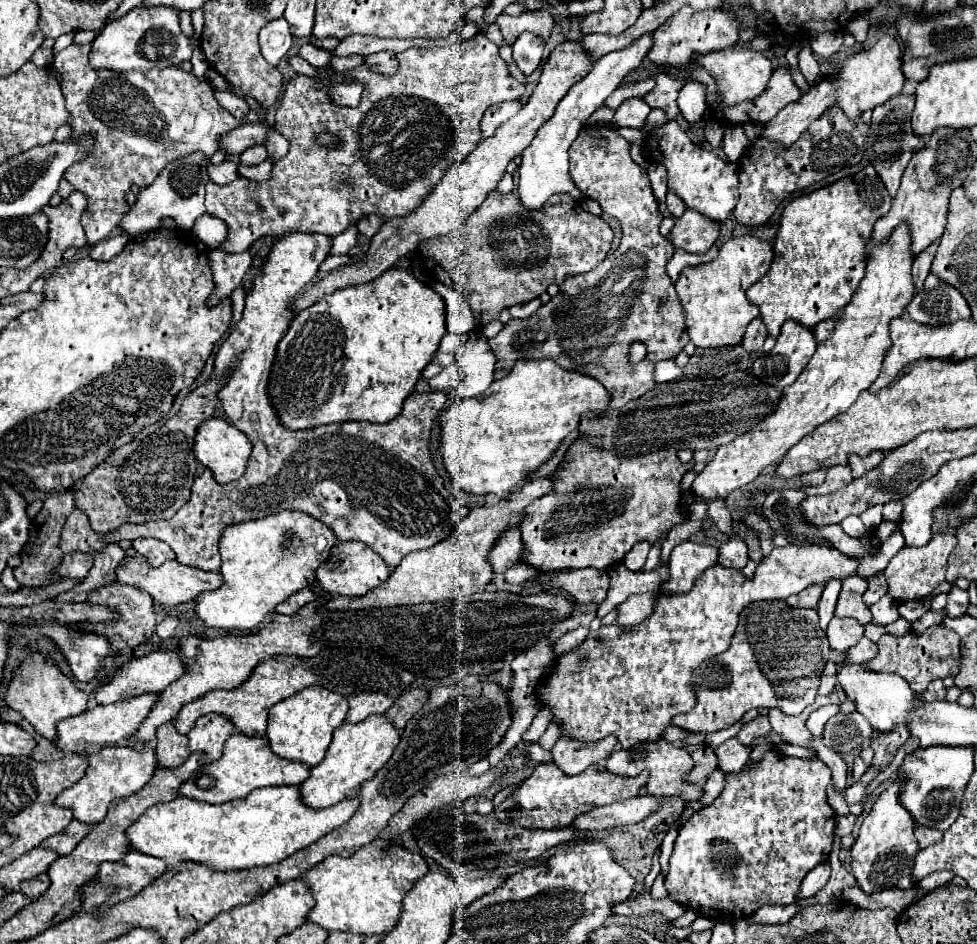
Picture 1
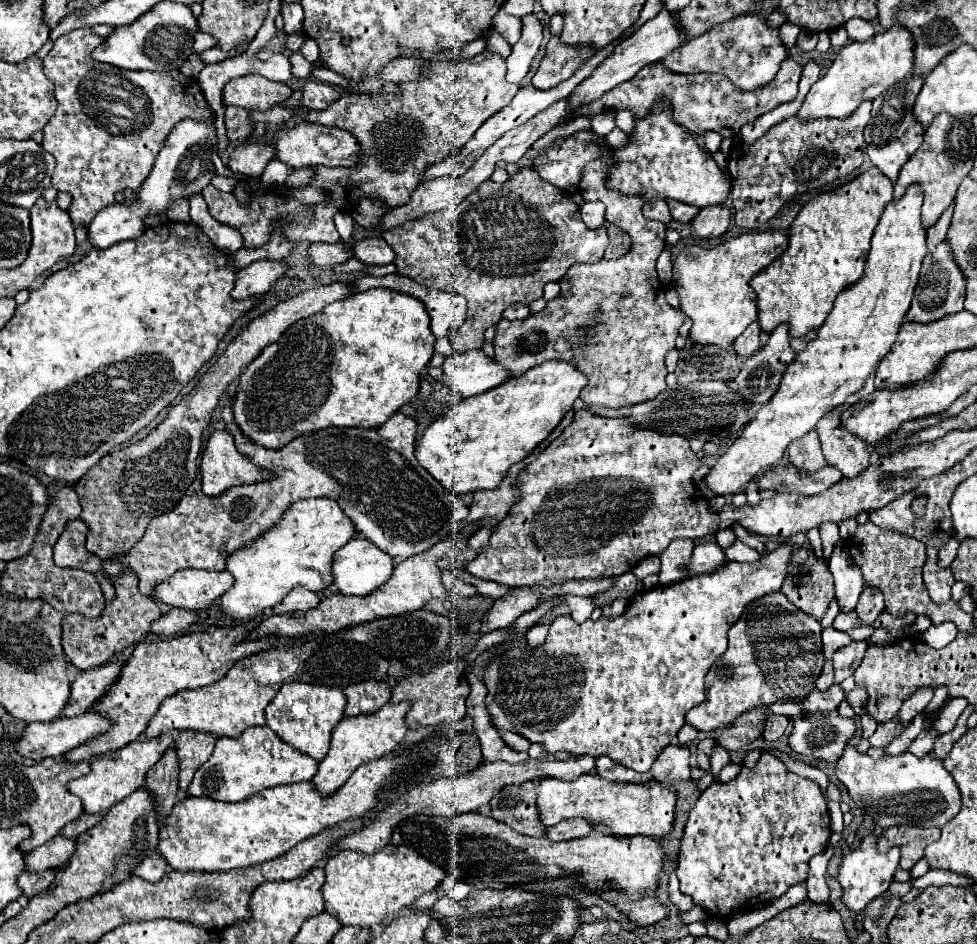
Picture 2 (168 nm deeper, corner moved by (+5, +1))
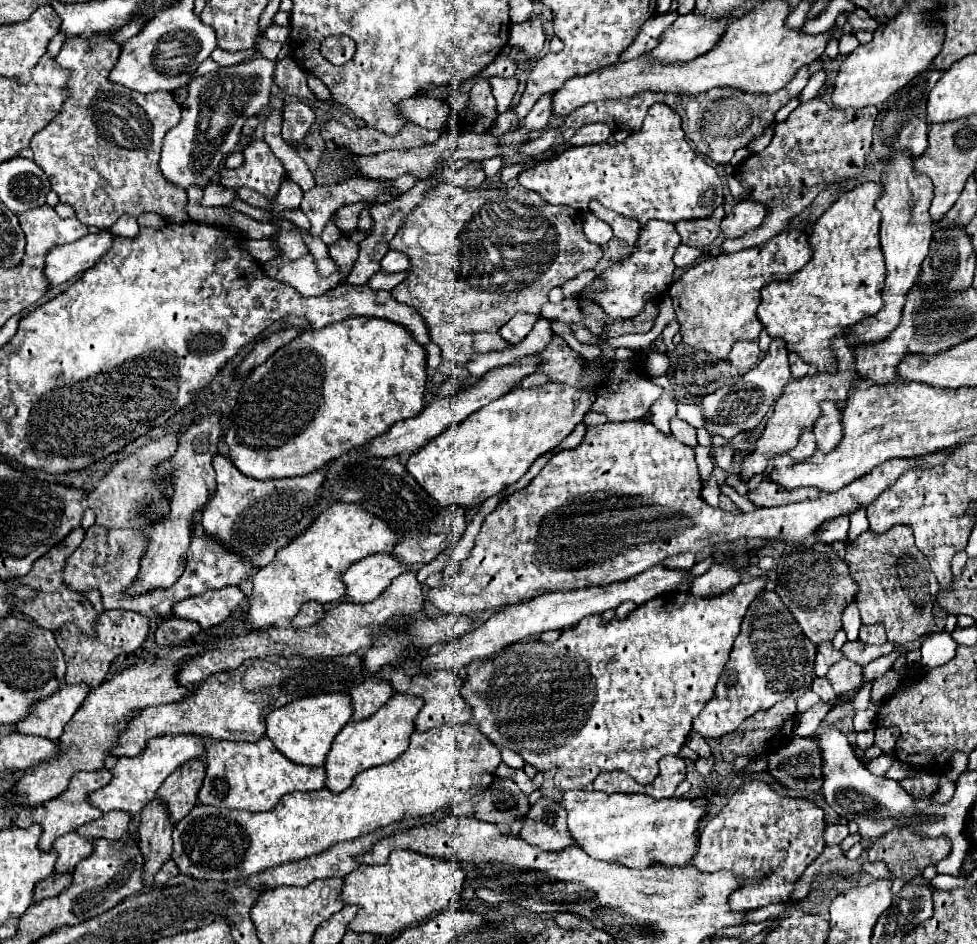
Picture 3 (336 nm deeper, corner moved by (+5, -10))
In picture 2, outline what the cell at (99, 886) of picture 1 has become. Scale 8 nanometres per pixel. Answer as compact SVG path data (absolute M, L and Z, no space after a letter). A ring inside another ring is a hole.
M153 852L151 856L147 856L135 870L133 874L147 880L147 882L159 882L167 872L167 860L159 854L159 852Z

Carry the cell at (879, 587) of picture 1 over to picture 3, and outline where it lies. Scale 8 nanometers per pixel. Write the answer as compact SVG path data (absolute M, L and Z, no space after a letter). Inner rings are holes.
M863 625L859 629L859 639L867 645L883 645L887 641L885 637L885 627L883 625Z

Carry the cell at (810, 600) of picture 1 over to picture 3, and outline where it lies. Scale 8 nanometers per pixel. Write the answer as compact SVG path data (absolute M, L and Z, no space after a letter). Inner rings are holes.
M807 539L803 543L785 545L781 557L777 559L775 573L775 591L797 619L807 639L817 645L821 641L831 641L841 629L841 611L845 609L845 603L853 601L857 593L853 579L849 579L845 561L841 561L829 545L817 539Z

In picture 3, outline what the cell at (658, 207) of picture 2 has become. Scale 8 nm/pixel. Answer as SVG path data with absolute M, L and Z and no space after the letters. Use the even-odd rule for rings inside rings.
M649 221L647 225L641 227L633 255L627 261L611 265L607 271L601 273L601 277L607 279L607 289L601 293L589 293L587 297L597 301L607 311L607 315L611 319L635 317L641 311L645 299L661 297L669 289L669 285L673 283L675 263L671 259L673 259L675 249L679 245L681 245L681 237L679 237L673 223Z

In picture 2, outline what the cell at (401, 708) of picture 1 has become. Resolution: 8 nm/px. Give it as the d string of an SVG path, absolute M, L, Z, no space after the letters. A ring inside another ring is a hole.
M445 662L441 666L431 668L427 674L411 674L399 680L393 688L391 702L413 700L413 706L407 714L407 726L417 730L421 726L437 726L441 722L453 722L465 718L465 700L469 696L469 682L463 674L463 664L459 662Z

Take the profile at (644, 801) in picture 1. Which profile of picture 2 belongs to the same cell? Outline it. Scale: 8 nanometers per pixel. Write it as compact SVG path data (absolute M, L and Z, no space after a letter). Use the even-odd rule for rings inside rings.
M573 818L573 820L565 820L565 822L559 822L555 826L549 826L545 828L545 836L553 842L563 842L563 840L573 840L573 838L581 838L581 836L587 836L591 834L593 830L601 832L601 826L593 828L591 824L587 824L585 820L579 820L579 818Z

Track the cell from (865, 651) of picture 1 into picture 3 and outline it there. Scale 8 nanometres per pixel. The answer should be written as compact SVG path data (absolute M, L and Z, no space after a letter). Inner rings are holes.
M843 657L841 661L837 661L837 663L829 669L827 679L829 679L829 683L833 685L835 693L841 695L841 693L851 691L851 689L855 689L857 685L861 685L861 681L863 681L863 669L861 669L857 663L853 663L853 661L849 661L849 659Z

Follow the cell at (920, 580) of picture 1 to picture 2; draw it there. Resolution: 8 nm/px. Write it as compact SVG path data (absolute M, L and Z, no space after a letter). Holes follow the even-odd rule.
M951 538L951 540L939 550L939 566L941 566L941 568L947 568L947 566L955 560L957 548L959 548L959 540L957 540L957 538Z

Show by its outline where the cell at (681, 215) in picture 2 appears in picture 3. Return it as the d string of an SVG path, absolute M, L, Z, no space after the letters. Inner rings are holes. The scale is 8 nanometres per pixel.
M721 204L717 207L717 211L713 211L711 217L693 219L693 221L677 221L675 229L679 231L683 245L703 249L719 237L717 223L723 219L723 215L725 215L724 204Z

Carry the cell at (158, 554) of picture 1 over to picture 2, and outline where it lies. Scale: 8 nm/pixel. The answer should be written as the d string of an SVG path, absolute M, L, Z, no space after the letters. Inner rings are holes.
M125 572L115 582L115 600L105 606L101 618L97 620L85 620L77 614L67 614L63 618L63 650L71 664L79 670L89 670L103 666L113 654L121 652L123 648L141 642L149 634L151 622L155 622L161 616L159 606L151 600L139 594L137 590L137 576L133 572Z

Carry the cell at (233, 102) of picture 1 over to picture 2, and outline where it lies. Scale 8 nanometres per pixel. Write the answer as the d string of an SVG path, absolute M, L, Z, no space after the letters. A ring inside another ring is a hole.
M239 106L225 108L225 126L227 126L227 138L231 142L249 138L255 128L255 124L249 120L249 110L239 108Z

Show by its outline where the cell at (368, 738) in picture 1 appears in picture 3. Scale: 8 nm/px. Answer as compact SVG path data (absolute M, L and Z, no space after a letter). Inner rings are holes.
M397 693L371 719L365 719L365 721L359 721L359 723L349 721L339 731L339 735L335 737L333 747L327 755L325 789L329 789L331 793L343 793L353 783L357 773L361 773L369 767L391 763L393 759L397 759L409 745L409 735L413 733L413 723L415 723L415 717L417 717L421 707L423 707L421 697Z

